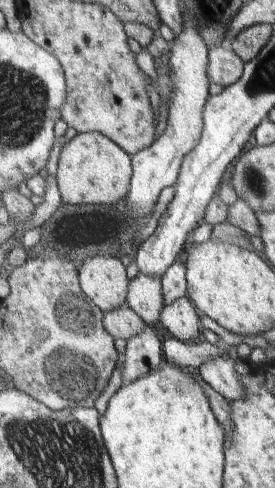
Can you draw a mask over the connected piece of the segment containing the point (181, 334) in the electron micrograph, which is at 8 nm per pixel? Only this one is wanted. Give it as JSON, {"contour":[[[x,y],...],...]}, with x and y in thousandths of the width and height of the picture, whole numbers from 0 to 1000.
{"contour":[[[665,607],[589,635],[582,664],[636,693],[687,701],[731,684],[731,641],[687,607]]]}

